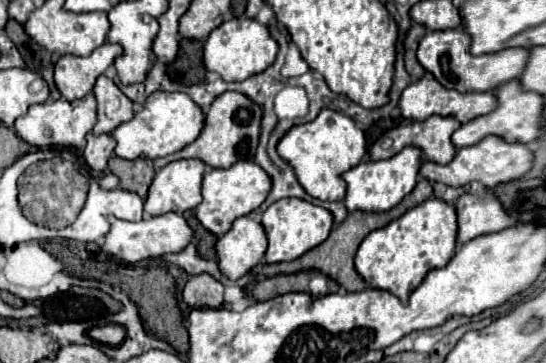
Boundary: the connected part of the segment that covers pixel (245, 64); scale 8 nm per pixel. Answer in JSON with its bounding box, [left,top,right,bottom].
[204,17,278,81]

